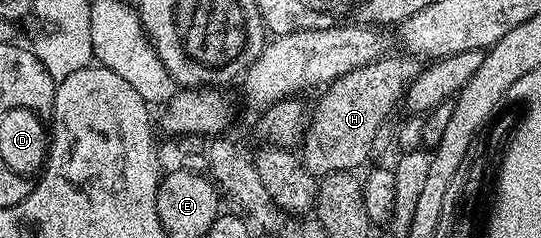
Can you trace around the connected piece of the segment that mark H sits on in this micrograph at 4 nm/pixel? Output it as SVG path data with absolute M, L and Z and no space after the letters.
M410 53L399 55L388 54L386 57L374 59L369 65L361 69L353 69L345 73L340 79L335 79L322 92L319 104L313 107L310 112L306 128L301 140L301 158L303 164L311 170L311 174L316 177L332 175L338 171L354 172L355 167L359 167L371 155L371 146L375 143L375 138L379 135L379 130L383 127L383 122L391 115L398 101L404 96L408 87L415 81L416 77L424 71L425 63L422 58Z

